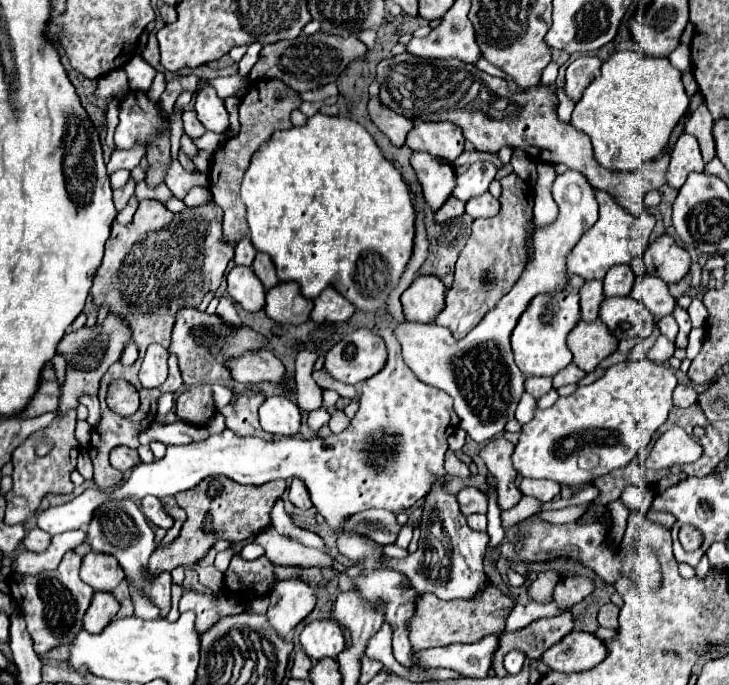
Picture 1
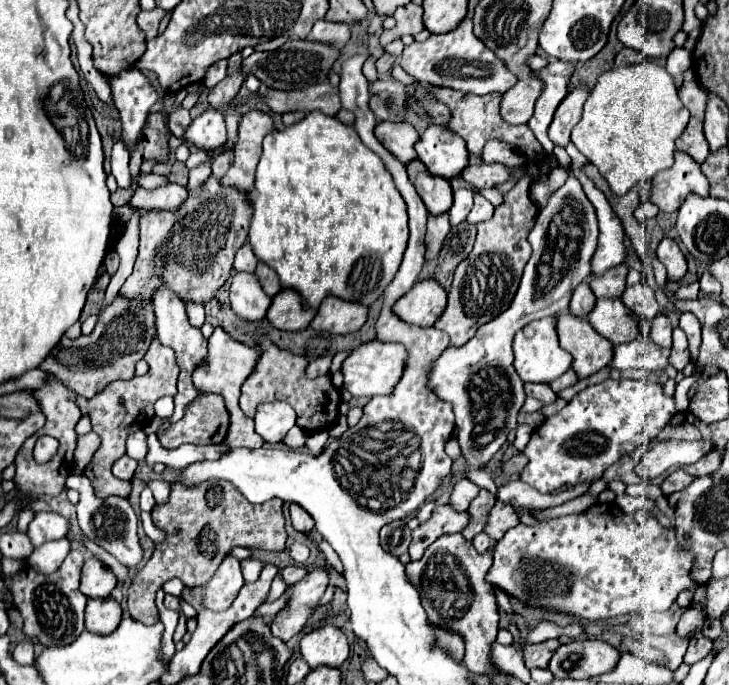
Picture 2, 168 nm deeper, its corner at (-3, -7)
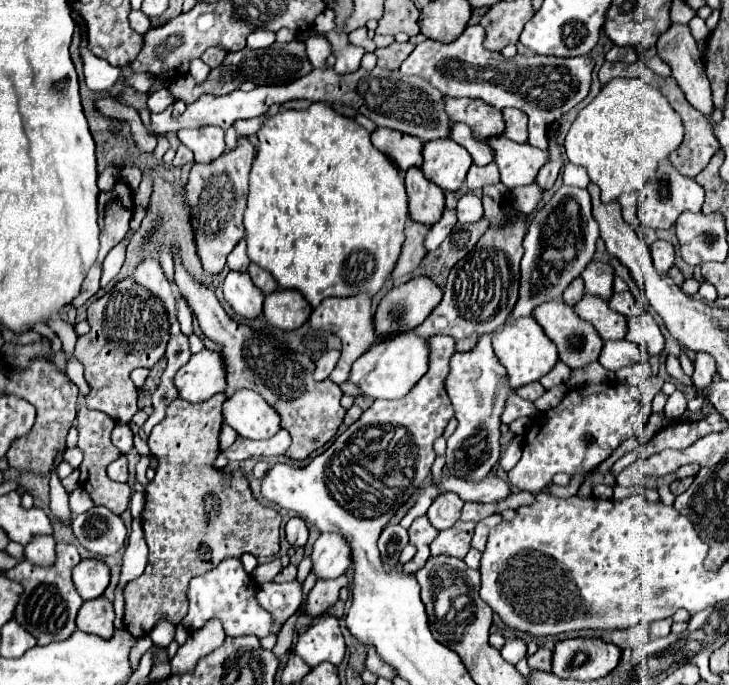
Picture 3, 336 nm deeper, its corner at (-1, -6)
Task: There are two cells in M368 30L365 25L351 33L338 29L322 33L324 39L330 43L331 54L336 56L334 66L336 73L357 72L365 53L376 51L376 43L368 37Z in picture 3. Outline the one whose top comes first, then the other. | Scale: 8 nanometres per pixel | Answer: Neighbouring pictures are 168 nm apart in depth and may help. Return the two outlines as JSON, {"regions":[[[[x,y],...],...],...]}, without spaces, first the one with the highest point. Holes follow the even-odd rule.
{"regions":[[[[366,25],[363,27],[360,27],[359,29],[356,29],[355,31],[352,31],[351,33],[347,34],[348,41],[355,45],[356,47],[361,47],[364,49],[364,51],[373,53],[376,51],[376,43],[373,41],[373,39],[370,39],[368,37],[368,30]]],[[[338,29],[322,33],[324,39],[330,43],[331,54],[336,56],[334,70],[338,74],[357,72],[366,53],[363,48],[352,45],[347,40],[347,34]]]]}

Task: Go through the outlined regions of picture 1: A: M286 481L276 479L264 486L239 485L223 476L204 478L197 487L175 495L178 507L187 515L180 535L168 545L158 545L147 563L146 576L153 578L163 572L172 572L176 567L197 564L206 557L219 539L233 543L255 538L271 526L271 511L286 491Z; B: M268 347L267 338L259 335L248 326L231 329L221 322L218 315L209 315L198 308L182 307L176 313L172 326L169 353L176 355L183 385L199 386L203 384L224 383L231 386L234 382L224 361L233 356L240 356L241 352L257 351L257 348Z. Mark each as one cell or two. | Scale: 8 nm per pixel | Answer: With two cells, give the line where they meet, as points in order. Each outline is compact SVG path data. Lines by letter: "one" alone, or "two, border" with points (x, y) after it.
A: one
B: one

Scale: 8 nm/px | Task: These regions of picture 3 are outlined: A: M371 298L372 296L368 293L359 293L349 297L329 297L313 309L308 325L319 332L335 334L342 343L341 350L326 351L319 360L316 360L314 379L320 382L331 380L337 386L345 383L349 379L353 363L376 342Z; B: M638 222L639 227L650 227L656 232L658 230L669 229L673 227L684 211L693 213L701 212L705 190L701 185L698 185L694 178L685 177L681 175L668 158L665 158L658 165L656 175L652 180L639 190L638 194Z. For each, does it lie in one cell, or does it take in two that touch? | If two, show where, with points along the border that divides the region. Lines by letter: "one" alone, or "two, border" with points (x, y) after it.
A: two, border (340, 350), (340, 356), (330, 373), (330, 379)
B: one

